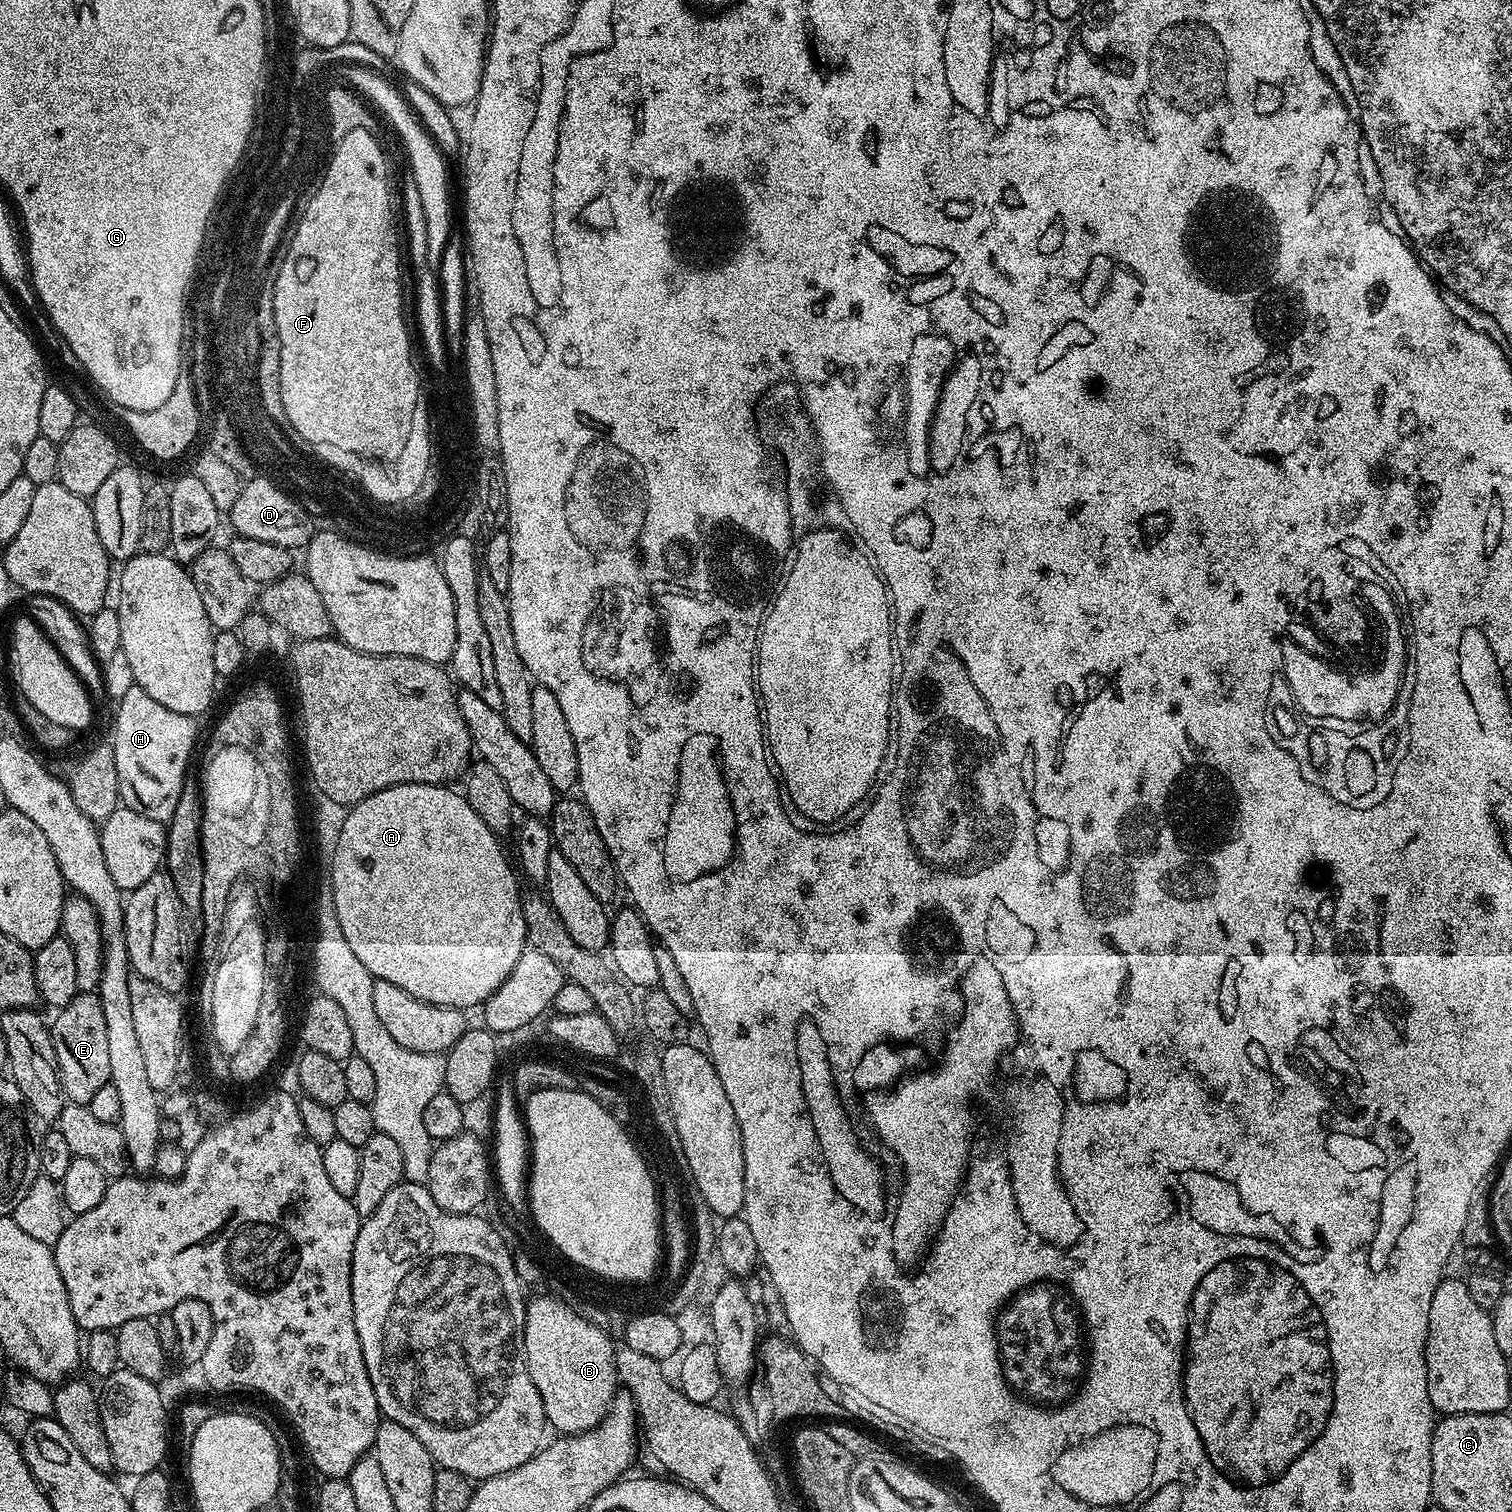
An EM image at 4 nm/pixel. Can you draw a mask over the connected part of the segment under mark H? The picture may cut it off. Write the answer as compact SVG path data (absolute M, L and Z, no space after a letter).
M129 686L116 704L116 721L112 724L110 743L114 750L114 762L118 766L118 790L125 808L132 808L146 818L167 822L178 806L178 794L182 794L185 776L189 775L188 763L192 760L192 747L196 744L196 724L193 717L166 710L162 702L150 698L146 690Z

